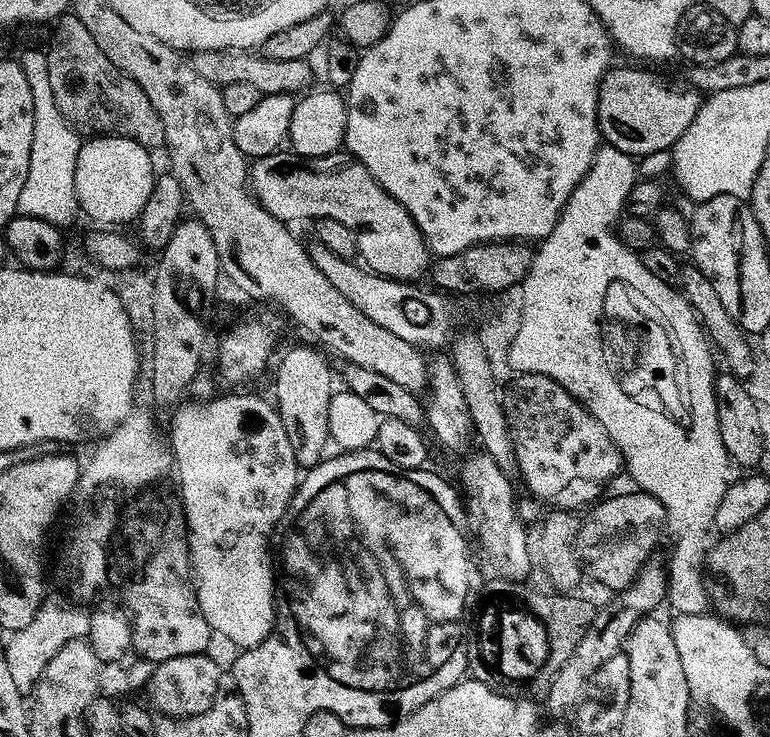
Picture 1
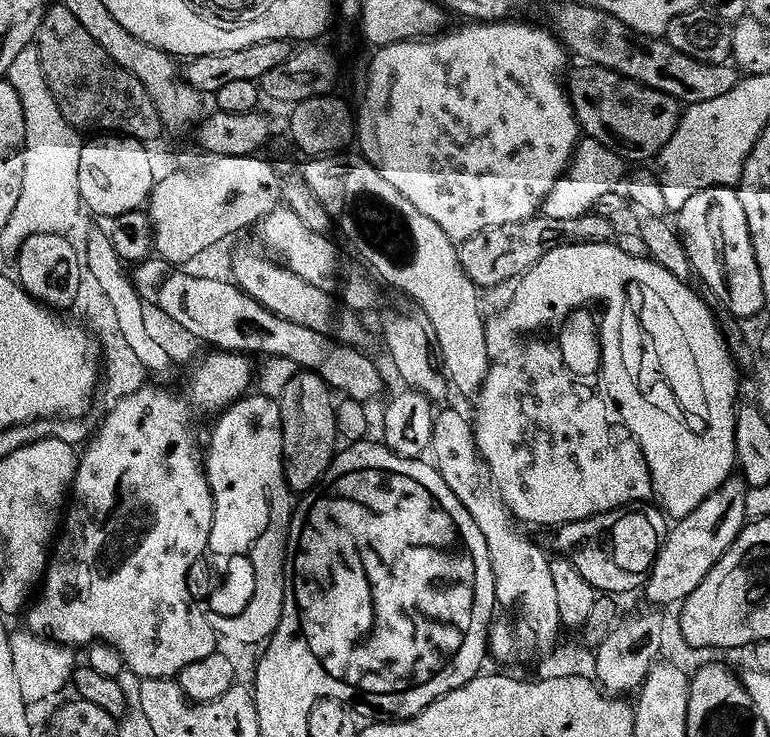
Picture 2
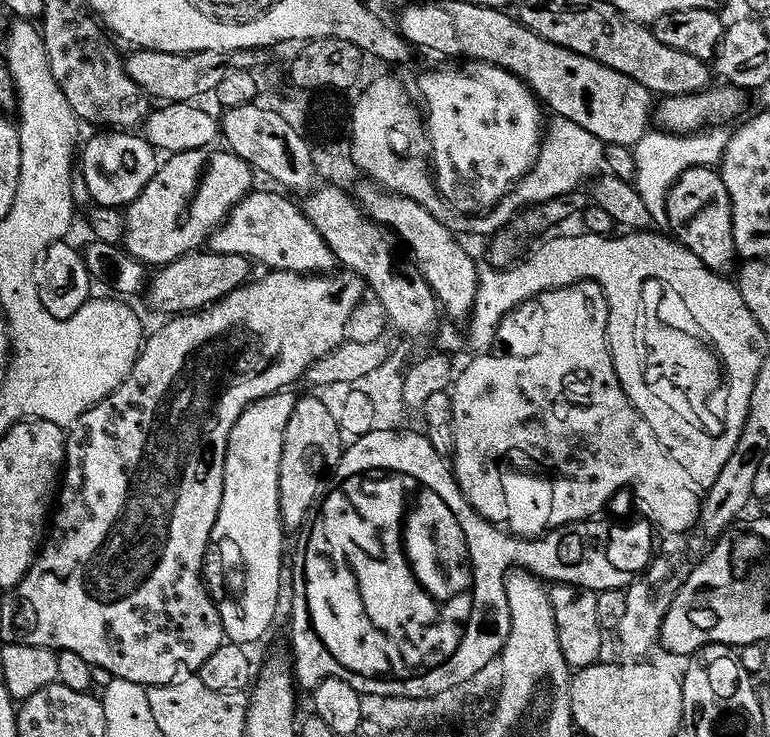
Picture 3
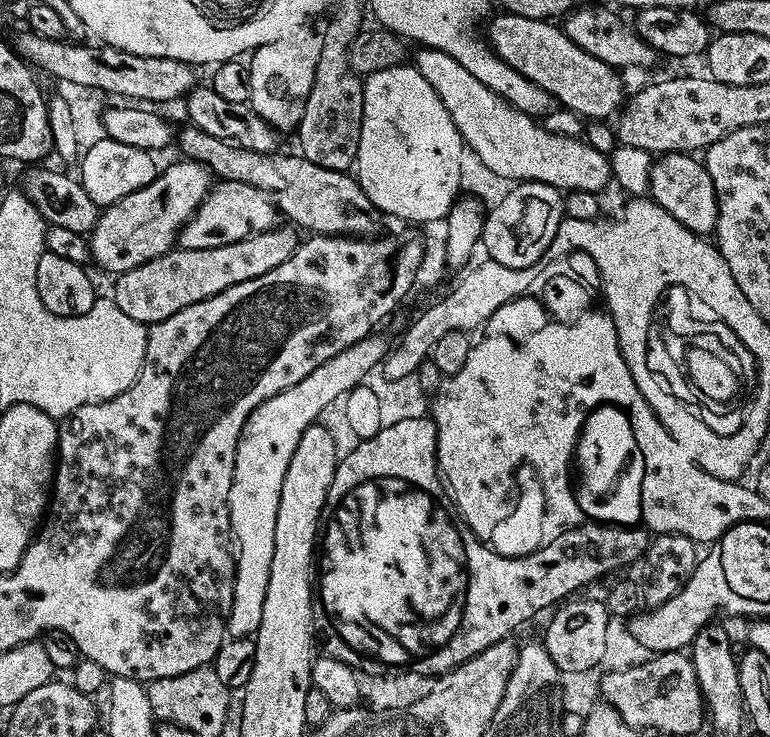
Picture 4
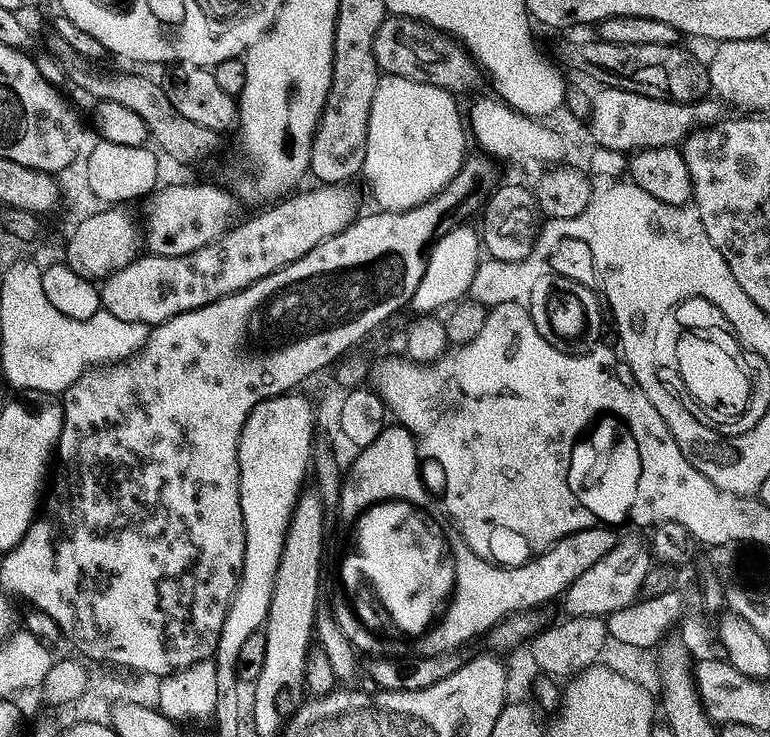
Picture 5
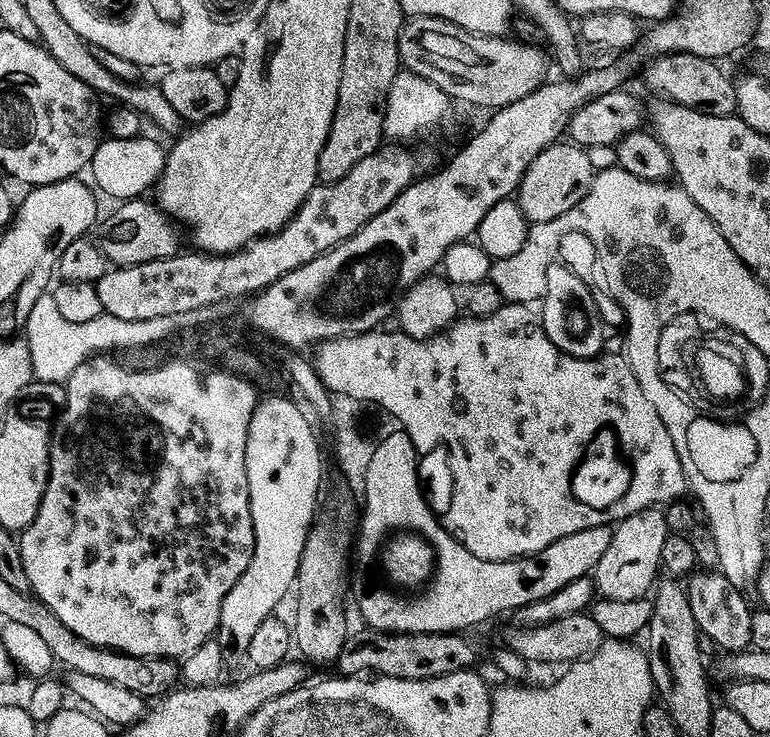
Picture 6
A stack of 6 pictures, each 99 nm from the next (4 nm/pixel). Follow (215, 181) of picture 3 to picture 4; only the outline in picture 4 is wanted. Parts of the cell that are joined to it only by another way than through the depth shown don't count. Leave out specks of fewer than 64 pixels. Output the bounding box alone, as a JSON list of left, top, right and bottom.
[90,158,214,274]

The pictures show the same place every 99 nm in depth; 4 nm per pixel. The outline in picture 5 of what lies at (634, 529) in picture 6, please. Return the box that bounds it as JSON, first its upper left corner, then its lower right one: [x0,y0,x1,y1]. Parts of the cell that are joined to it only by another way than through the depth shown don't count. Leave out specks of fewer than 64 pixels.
[562,536,654,617]

